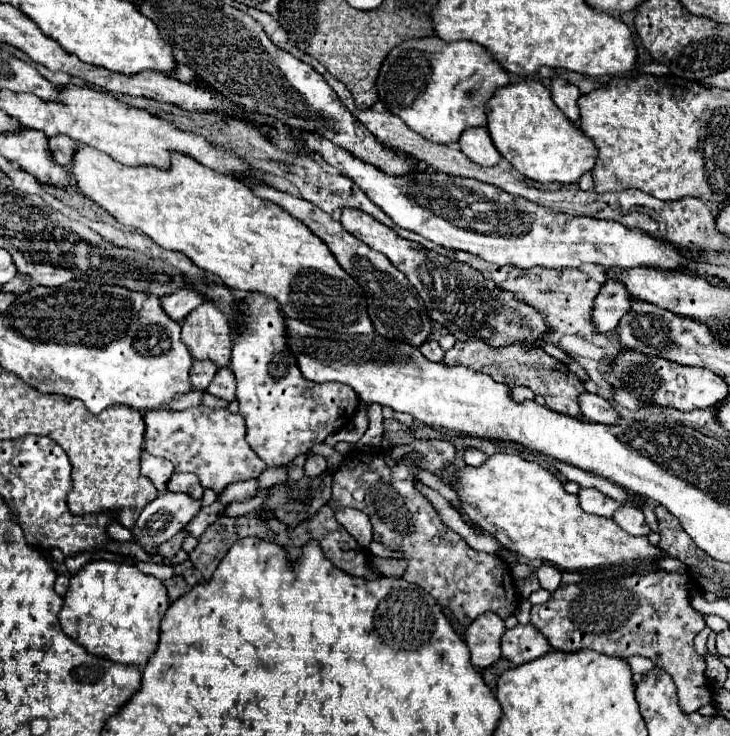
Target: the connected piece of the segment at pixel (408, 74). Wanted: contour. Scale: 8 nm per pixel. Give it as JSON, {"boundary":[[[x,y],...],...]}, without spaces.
{"boundary":[[[440,37],[410,39],[400,43],[384,59],[376,89],[386,109],[398,115],[412,131],[434,143],[456,143],[468,127],[486,125],[486,103],[494,91],[510,83],[510,73],[490,55],[490,51],[474,41],[444,41]]]}

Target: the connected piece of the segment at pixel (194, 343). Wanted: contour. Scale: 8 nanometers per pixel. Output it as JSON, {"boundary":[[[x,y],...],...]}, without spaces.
{"boundary":[[[204,301],[182,319],[182,341],[194,359],[210,359],[218,367],[230,363],[232,327],[214,301]]]}

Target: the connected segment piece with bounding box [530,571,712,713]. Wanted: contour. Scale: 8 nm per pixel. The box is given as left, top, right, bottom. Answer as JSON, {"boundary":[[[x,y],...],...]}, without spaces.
{"boundary":[[[654,571],[654,573],[636,573],[632,577],[622,577],[614,581],[582,581],[578,585],[568,585],[554,591],[554,611],[552,605],[536,605],[530,613],[530,621],[538,627],[538,631],[550,641],[550,645],[558,651],[578,651],[578,649],[594,649],[604,655],[616,657],[632,657],[642,655],[652,659],[660,669],[664,669],[676,683],[678,699],[682,711],[692,713],[702,705],[712,701],[712,691],[706,685],[706,659],[696,653],[694,637],[706,627],[704,615],[692,609],[688,599],[688,575]]]}

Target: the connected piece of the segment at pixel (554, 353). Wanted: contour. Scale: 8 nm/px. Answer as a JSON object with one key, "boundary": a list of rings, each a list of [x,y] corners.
{"boundary":[[[540,341],[539,347],[543,349],[546,353],[548,353],[550,356],[558,359],[559,361],[562,361],[565,364],[569,364],[571,361],[569,356],[567,356],[561,349],[554,346],[553,344]]]}

